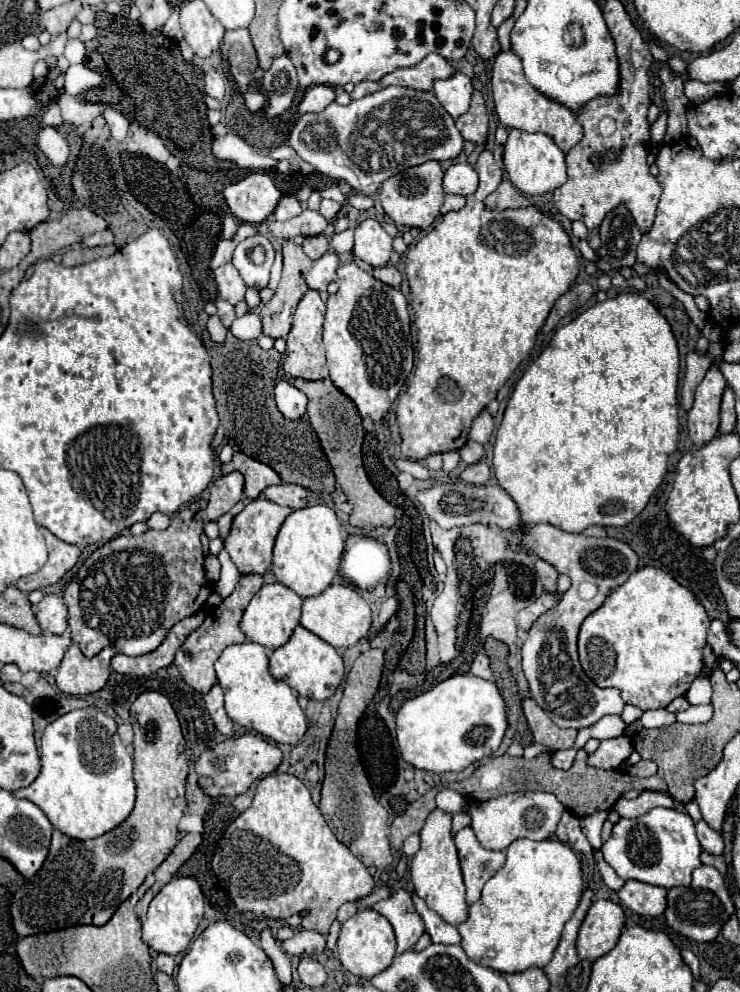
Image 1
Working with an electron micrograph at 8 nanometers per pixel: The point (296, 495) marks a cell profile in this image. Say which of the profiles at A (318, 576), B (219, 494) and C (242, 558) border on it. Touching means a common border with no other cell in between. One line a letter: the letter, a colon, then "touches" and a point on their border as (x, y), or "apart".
A: touches (302, 507)
B: apart
C: touches (277, 503)

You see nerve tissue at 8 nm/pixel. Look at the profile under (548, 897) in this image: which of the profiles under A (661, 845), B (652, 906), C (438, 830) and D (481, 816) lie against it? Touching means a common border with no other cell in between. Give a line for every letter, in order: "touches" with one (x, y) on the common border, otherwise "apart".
A: apart
B: apart
C: touches (467, 917)
D: touches (529, 839)

